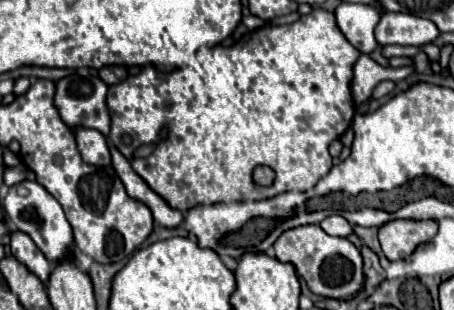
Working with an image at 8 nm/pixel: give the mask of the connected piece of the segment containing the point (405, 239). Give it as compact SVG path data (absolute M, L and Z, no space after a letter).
M392 220L380 226L378 240L382 252L388 260L402 260L408 258L414 248L426 240L430 240L438 232L438 222L432 220Z

